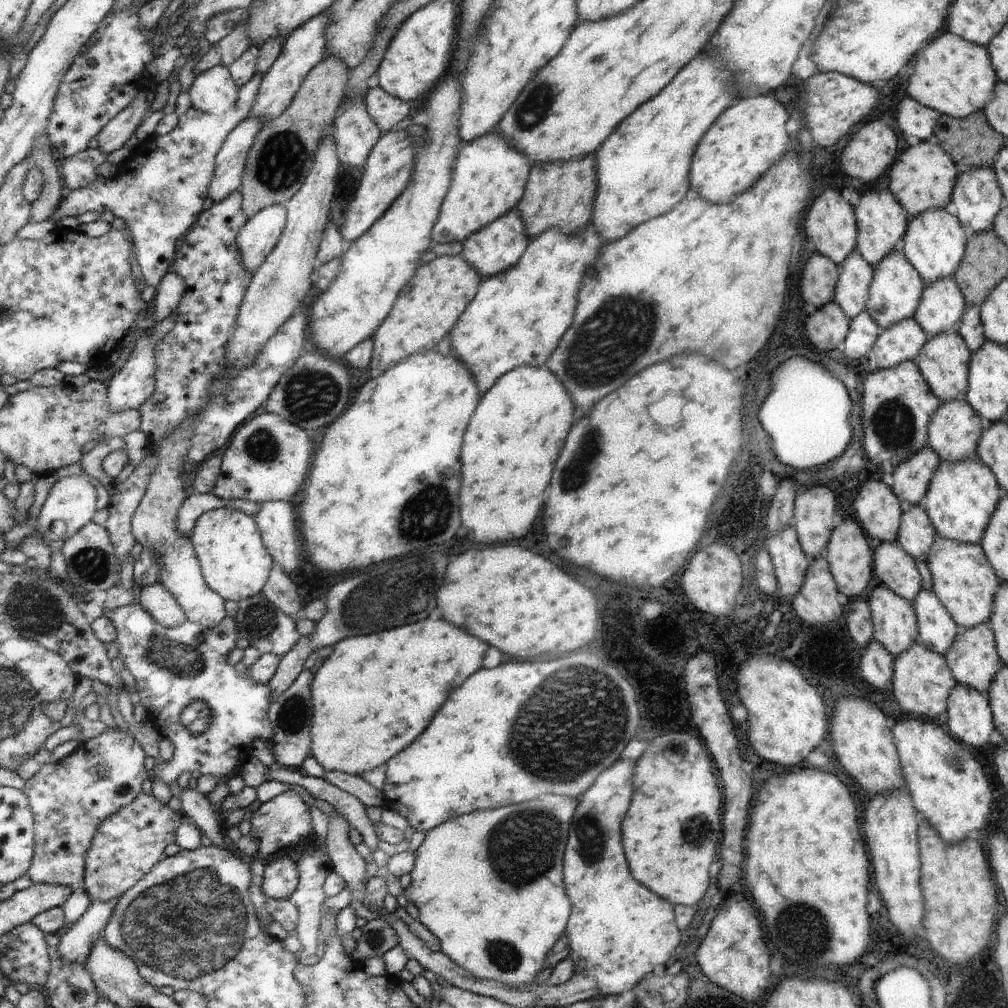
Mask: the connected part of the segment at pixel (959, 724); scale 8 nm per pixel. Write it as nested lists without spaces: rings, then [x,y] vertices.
[[[955,684],[946,701],[947,733],[967,744],[968,749],[984,747],[994,729],[987,695],[969,686]]]

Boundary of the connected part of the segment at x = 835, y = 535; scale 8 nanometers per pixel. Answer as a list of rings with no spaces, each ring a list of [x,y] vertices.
[[[849,519],[849,522],[841,522],[831,530],[827,544],[825,546],[824,559],[827,561],[829,572],[837,585],[838,592],[846,596],[849,600],[861,598],[871,576],[872,570],[872,550],[865,540],[863,530],[856,521]]]

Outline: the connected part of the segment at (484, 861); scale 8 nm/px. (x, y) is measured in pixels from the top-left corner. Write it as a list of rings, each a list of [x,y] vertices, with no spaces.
[[[543,796],[543,800],[535,800],[535,802],[527,802],[527,804],[519,804],[519,806],[487,810],[487,812],[473,812],[473,814],[461,816],[457,820],[451,820],[443,826],[437,826],[433,830],[427,831],[425,839],[415,852],[415,868],[411,873],[411,883],[406,889],[406,897],[419,910],[420,922],[439,940],[440,950],[447,954],[455,964],[469,970],[475,978],[495,980],[495,982],[501,982],[507,986],[523,986],[523,984],[533,986],[537,974],[543,972],[549,952],[554,949],[555,942],[565,934],[567,922],[571,918],[571,900],[565,892],[563,868],[565,868],[565,848],[567,848],[569,828],[572,825],[571,818],[574,818],[575,810],[577,810],[575,800],[569,800],[563,796]]]

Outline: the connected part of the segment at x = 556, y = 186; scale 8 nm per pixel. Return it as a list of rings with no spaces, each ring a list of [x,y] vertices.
[[[589,154],[585,158],[575,158],[573,162],[551,162],[532,167],[527,180],[525,195],[516,208],[521,212],[521,218],[527,228],[527,234],[537,238],[549,228],[585,228],[593,218],[593,204],[597,200],[597,170],[595,156]]]

